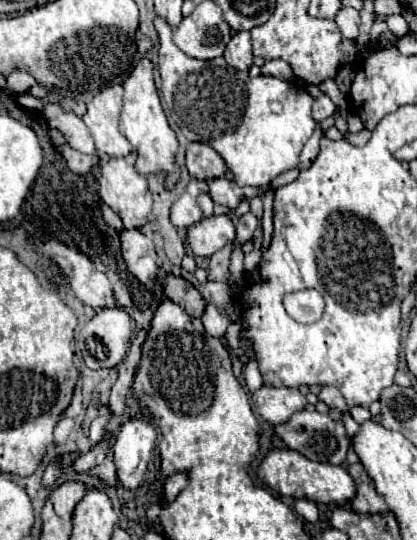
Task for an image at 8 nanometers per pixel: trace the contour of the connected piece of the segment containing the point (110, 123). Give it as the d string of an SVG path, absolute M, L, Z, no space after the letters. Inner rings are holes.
M119 84L107 86L95 94L83 114L83 120L93 134L95 148L109 156L127 156L131 152L131 144L119 132L121 96L123 88Z

